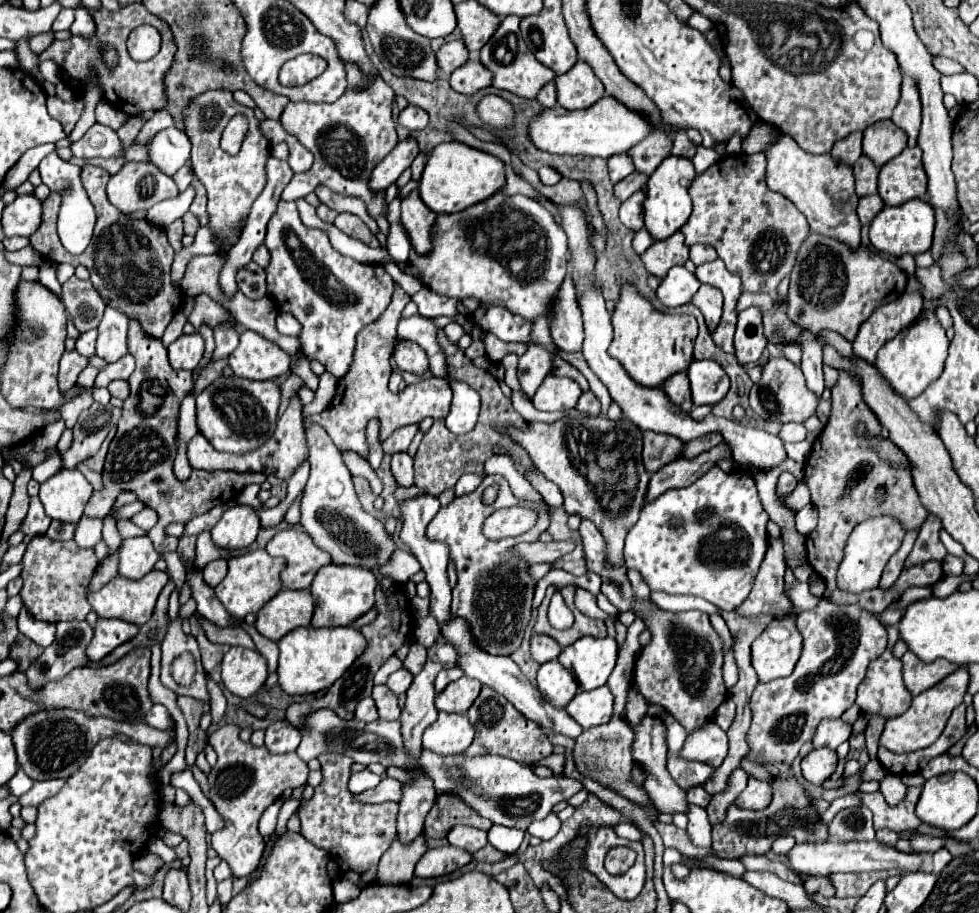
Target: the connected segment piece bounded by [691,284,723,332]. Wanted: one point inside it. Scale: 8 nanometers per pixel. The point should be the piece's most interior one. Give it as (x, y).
(708, 300)

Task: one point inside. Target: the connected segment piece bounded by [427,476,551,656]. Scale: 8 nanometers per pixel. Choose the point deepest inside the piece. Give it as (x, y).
(494, 592)

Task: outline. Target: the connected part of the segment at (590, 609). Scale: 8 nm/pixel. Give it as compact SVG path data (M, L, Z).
M579 588L577 594L575 594L575 606L577 606L583 614L587 614L587 616L591 616L591 618L601 618L601 620L607 618L607 614L599 610L595 596L591 596L591 592L587 592L587 590L583 590L583 588Z

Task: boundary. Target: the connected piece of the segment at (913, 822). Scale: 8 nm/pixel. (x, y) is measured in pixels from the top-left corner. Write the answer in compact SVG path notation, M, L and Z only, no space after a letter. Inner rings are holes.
M909 788L905 800L891 808L881 792L873 792L873 794L861 794L857 792L863 800L863 806L867 806L873 816L875 816L875 828L889 828L893 832L903 832L903 830L915 830L921 820L915 816L915 804L919 800L921 788Z

